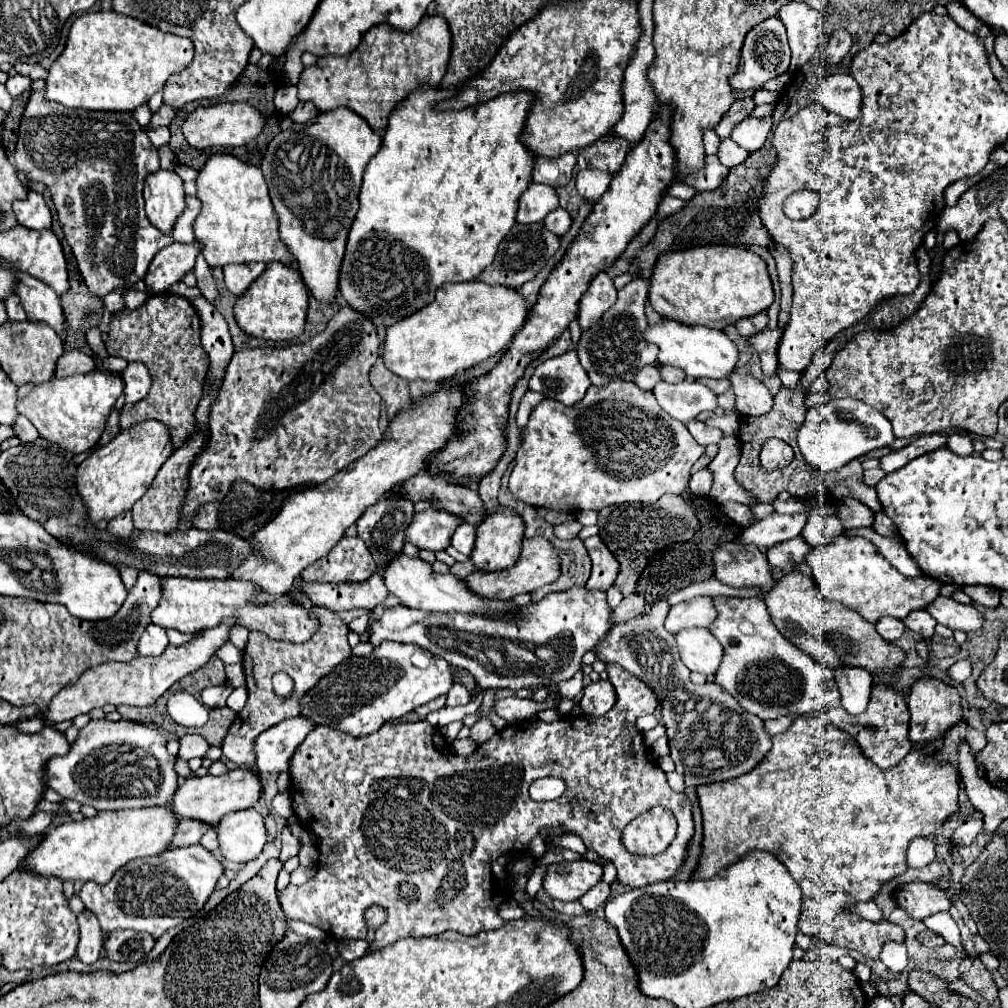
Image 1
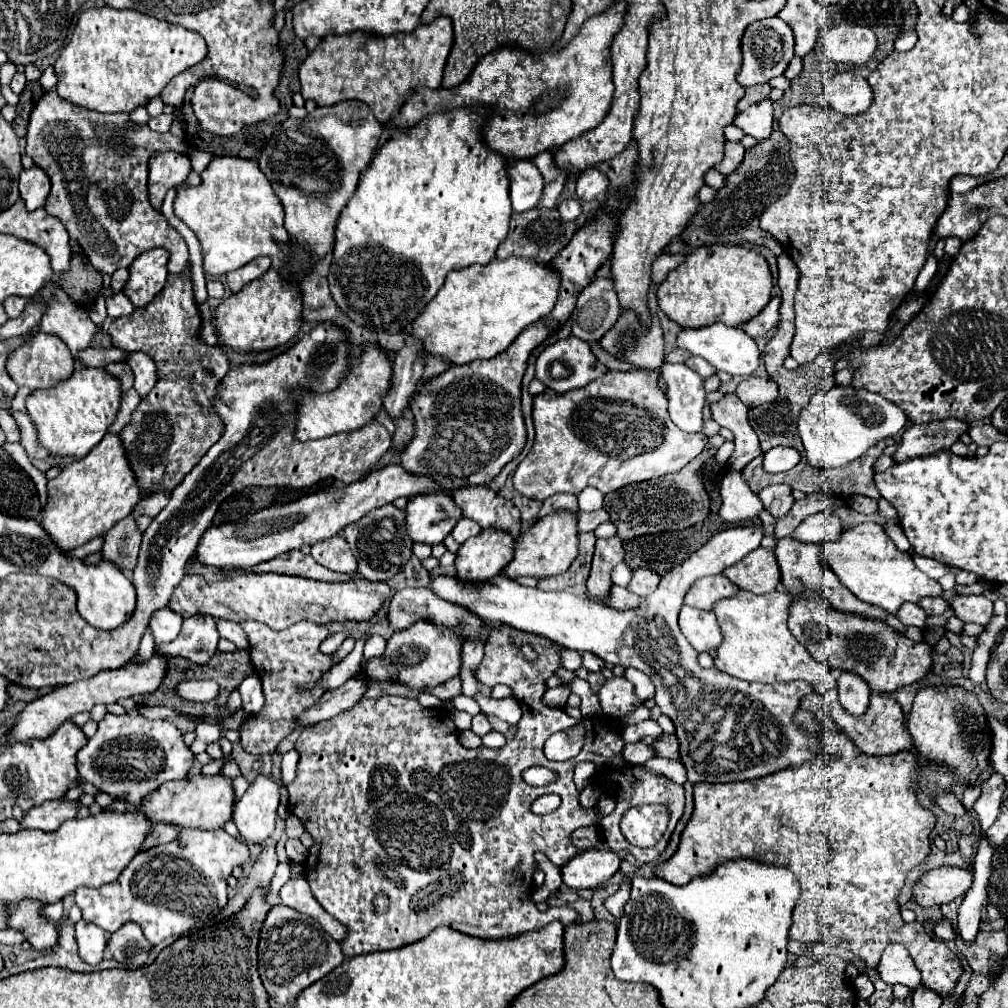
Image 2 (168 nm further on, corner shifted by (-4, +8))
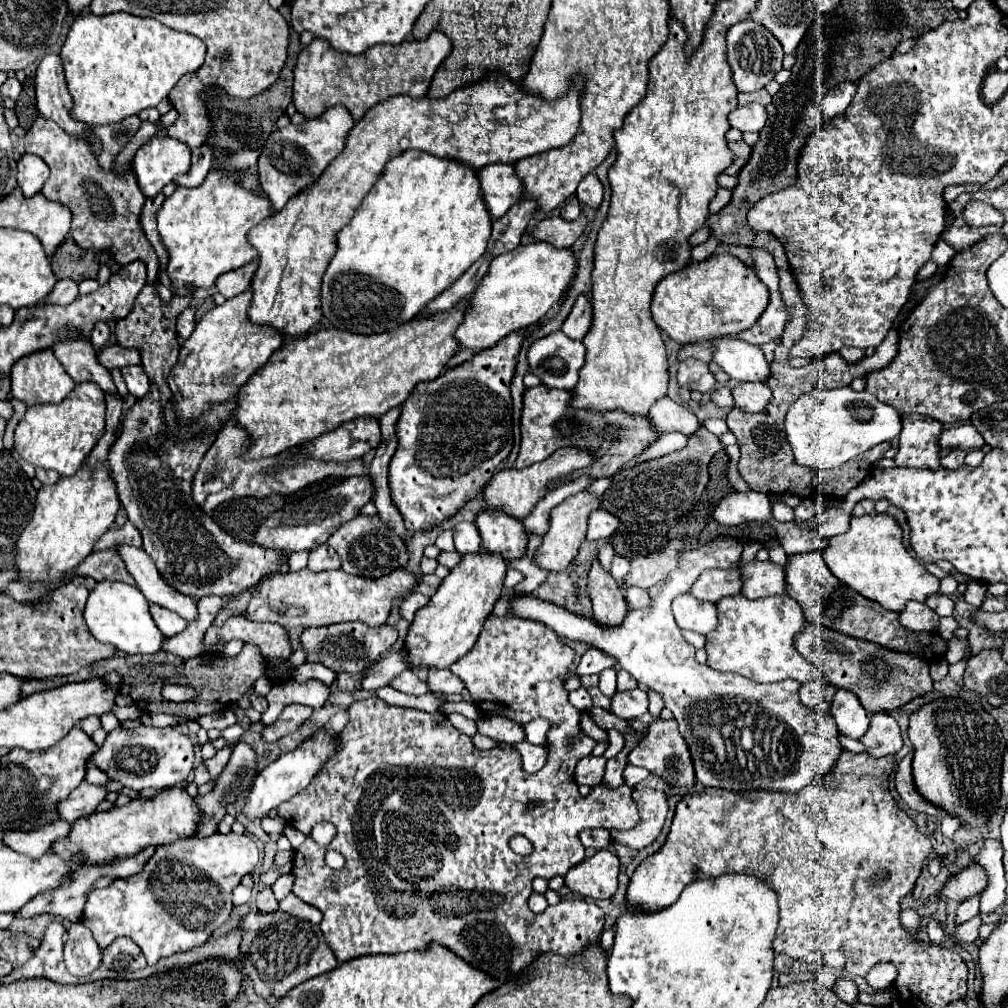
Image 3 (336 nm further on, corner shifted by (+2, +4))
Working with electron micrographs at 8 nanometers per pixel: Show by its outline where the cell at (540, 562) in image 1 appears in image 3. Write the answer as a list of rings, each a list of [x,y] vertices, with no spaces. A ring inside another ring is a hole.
[[[580,491],[580,493],[564,499],[560,505],[556,505],[550,511],[548,533],[544,535],[544,541],[538,547],[538,553],[534,555],[532,561],[540,569],[544,569],[548,573],[552,573],[552,571],[564,571],[572,563],[572,559],[576,557],[580,543],[586,539],[586,519],[588,519],[590,511],[594,511],[598,507],[600,507],[600,499],[592,497],[588,491]]]

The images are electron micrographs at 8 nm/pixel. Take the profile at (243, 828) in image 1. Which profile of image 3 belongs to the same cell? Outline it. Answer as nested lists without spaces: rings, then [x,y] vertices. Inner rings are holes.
[[[316,733],[314,739],[302,743],[300,747],[296,747],[294,751],[286,753],[286,755],[280,755],[274,763],[266,765],[260,775],[254,779],[252,783],[252,789],[248,791],[248,797],[242,805],[242,813],[248,821],[254,821],[254,819],[264,819],[272,809],[276,809],[280,803],[288,801],[290,797],[294,797],[298,791],[302,791],[310,781],[312,777],[320,771],[322,763],[334,753],[334,741],[336,737],[334,735],[326,735],[326,733]]]

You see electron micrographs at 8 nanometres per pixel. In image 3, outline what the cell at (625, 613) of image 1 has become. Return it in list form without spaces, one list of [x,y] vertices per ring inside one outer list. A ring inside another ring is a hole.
[[[670,541],[662,551],[636,557],[630,563],[630,573],[626,575],[624,583],[634,585],[640,589],[648,589],[656,583],[660,583],[676,565],[678,565],[678,553],[684,549],[682,541]]]

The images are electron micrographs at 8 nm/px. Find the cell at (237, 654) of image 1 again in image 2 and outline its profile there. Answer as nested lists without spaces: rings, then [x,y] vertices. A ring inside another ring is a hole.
[[[192,615],[184,619],[182,631],[172,643],[156,645],[154,651],[162,655],[180,655],[192,663],[204,665],[216,653],[219,639],[212,615]]]

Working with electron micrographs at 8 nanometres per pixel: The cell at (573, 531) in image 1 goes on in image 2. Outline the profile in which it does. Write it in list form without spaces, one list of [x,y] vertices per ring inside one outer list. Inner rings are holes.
[[[598,509],[598,511],[592,511],[592,513],[578,513],[578,529],[580,533],[586,533],[586,531],[594,531],[600,523],[606,523],[610,521],[610,515],[604,511],[604,509]]]

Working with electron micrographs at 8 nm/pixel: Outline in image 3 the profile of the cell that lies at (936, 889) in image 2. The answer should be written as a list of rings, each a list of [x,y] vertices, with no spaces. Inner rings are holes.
[[[970,865],[956,873],[940,891],[940,895],[954,899],[954,901],[964,901],[972,895],[978,895],[986,887],[986,873],[980,865]]]

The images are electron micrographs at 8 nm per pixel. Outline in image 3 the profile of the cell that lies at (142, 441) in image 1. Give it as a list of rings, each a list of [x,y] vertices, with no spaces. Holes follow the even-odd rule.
[[[84,461],[72,477],[60,477],[54,485],[42,485],[34,515],[16,541],[18,559],[14,567],[20,571],[20,581],[44,581],[50,589],[60,587],[64,571],[70,571],[92,553],[94,543],[114,525],[118,511],[116,487],[104,463],[90,465]]]

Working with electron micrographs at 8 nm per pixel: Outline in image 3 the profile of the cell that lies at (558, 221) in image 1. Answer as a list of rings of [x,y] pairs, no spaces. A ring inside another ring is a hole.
[[[578,199],[566,201],[566,205],[560,209],[560,217],[564,221],[574,221],[578,215],[580,215],[580,203],[578,203]]]

